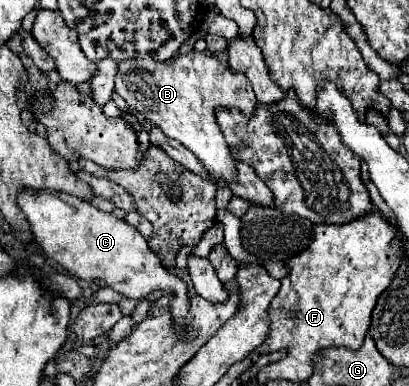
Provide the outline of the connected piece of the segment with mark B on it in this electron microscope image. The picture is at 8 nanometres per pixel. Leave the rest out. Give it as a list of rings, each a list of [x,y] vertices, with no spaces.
[[[189,52],[175,60],[125,60],[119,62],[115,92],[125,98],[131,110],[141,112],[151,124],[159,126],[165,136],[179,140],[189,148],[207,174],[219,182],[237,180],[235,160],[215,120],[215,110],[237,108],[243,116],[255,114],[255,94],[245,74],[235,74],[209,52]]]

